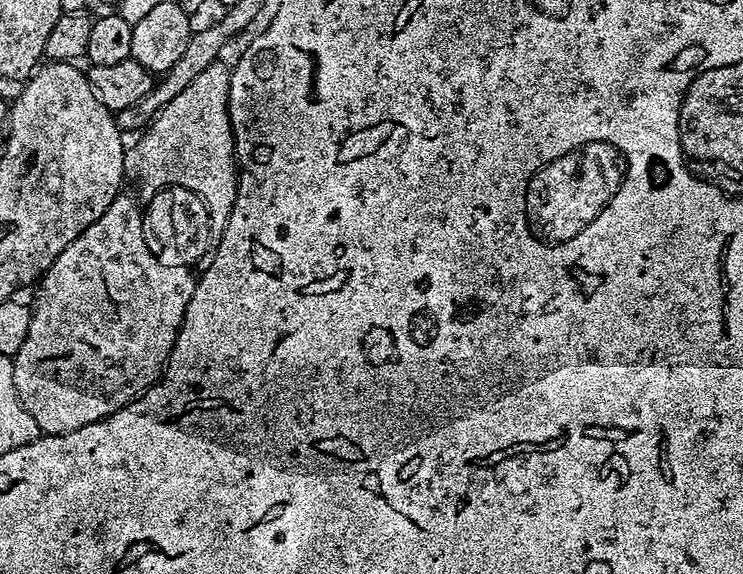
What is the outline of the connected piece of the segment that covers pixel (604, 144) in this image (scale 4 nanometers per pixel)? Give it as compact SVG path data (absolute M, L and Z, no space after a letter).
M580 140L580 144L564 148L560 156L532 168L532 176L524 180L524 232L540 248L564 248L564 244L580 240L612 208L612 200L624 192L628 172L632 172L628 152L620 144L612 144L612 140Z

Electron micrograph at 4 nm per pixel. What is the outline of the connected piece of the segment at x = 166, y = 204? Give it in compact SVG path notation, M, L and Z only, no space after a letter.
M176 185L159 189L152 196L142 212L143 238L146 240L147 248L162 266L193 267L204 254L205 234L208 234L208 208L204 200L196 192Z

